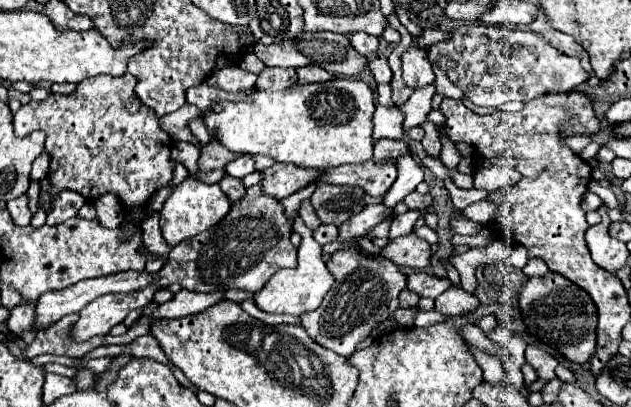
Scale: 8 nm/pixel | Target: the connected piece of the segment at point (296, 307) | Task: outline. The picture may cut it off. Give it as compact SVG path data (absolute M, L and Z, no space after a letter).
M296 218L294 222L294 230L300 232L300 236L304 236L304 248L298 250L298 264L296 268L284 268L278 270L270 282L258 292L254 294L254 302L260 310L268 312L268 314L292 314L292 316L300 316L304 312L312 312L320 306L320 302L324 300L324 294L332 288L332 274L326 268L324 260L322 260L322 252L320 252L320 244L312 238L312 230L308 226L302 224L300 218Z

